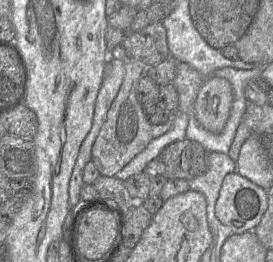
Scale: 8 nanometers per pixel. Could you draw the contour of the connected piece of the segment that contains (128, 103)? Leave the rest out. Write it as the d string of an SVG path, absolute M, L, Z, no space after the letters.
M129 58L124 62L125 76L123 82L107 112L91 151L91 161L94 162L99 174L108 177L115 177L152 140L152 125L145 117L144 106L136 97L137 84L140 78L145 75L148 67L141 61L130 60Z

